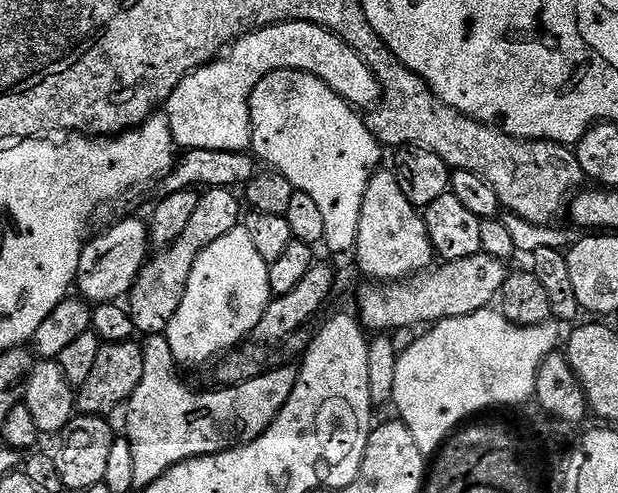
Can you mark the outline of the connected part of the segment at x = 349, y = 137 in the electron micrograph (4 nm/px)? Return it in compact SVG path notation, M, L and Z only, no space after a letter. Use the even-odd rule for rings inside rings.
M274 71L269 73L263 80L256 85L251 94L251 145L250 150L253 152L256 160L267 162L268 168L274 169L292 183L294 190L309 193L309 197L313 197L313 201L317 201L317 205L321 208L321 214L325 217L325 233L327 234L326 246L331 246L335 251L354 252L355 242L357 241L357 233L361 225L361 205L365 201L365 189L369 185L373 174L372 168L367 167L351 167L351 147L358 145L361 135L357 128L351 128L351 123L347 119L342 119L339 115L331 115L331 111L327 108L327 99L329 95L326 90L320 89L312 83L304 71Z

